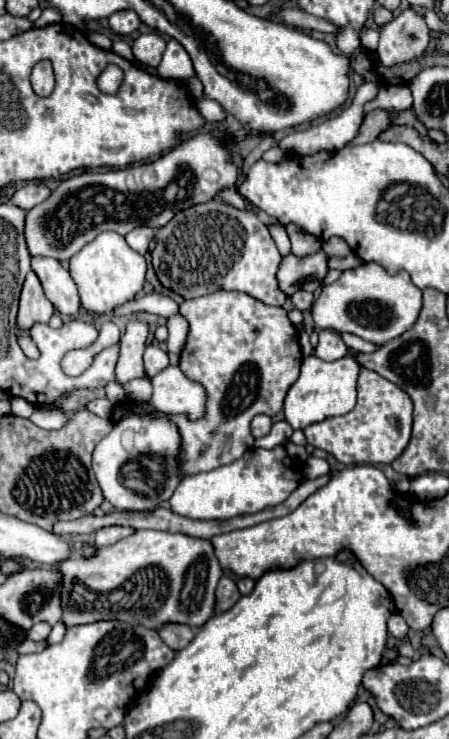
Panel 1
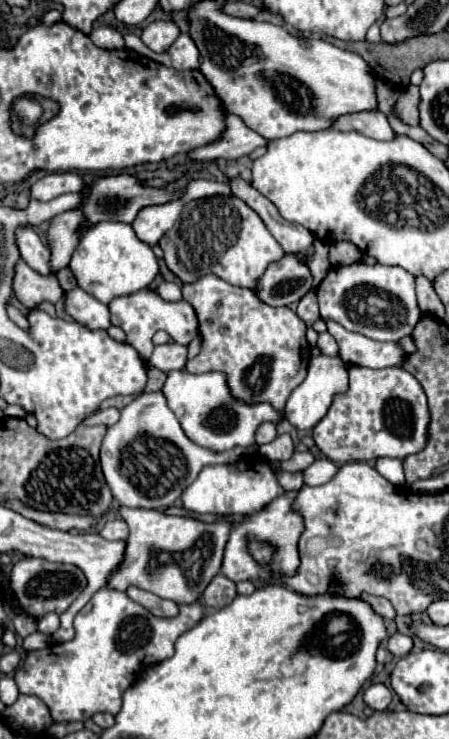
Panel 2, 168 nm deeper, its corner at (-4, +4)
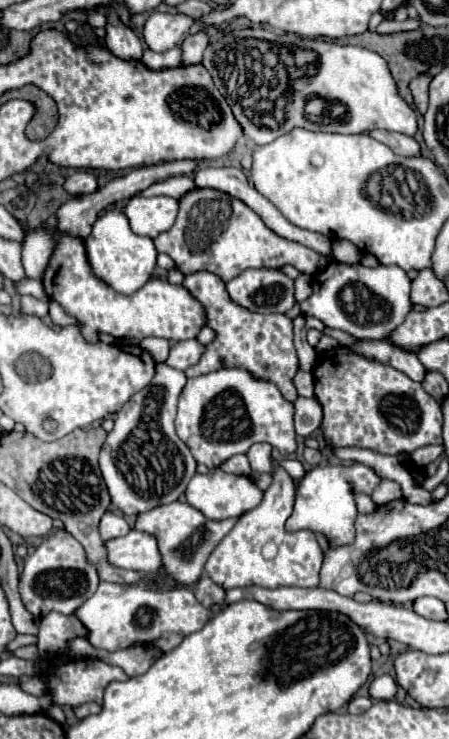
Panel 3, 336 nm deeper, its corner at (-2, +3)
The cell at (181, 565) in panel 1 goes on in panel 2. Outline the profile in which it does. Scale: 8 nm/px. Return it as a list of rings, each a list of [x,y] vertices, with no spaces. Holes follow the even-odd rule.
[[[121,507],[119,513],[129,525],[129,537],[123,561],[109,575],[107,587],[125,593],[129,585],[135,585],[177,605],[199,603],[203,591],[221,569],[231,525],[199,523],[143,508]]]

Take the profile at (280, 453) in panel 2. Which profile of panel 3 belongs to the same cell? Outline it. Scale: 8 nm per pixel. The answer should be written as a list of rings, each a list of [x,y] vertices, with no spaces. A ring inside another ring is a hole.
[[[275,466],[273,484],[263,494],[259,506],[249,510],[239,518],[235,528],[215,546],[205,562],[205,572],[221,588],[245,588],[245,586],[301,586],[315,588],[319,586],[319,570],[323,564],[323,550],[309,530],[285,532],[285,520],[293,510],[293,492],[295,484],[291,476]]]

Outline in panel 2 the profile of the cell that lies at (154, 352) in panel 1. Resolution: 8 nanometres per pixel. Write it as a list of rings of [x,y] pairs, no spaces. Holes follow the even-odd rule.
[[[165,343],[157,345],[151,359],[149,359],[157,369],[163,373],[173,371],[173,369],[183,369],[187,363],[187,347],[177,345],[177,343]]]

